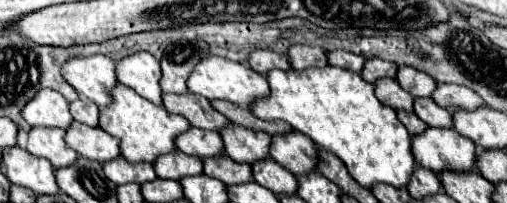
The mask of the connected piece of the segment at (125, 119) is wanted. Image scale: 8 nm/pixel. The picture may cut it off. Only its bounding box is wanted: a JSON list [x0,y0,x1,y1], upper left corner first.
[100,84,190,162]

